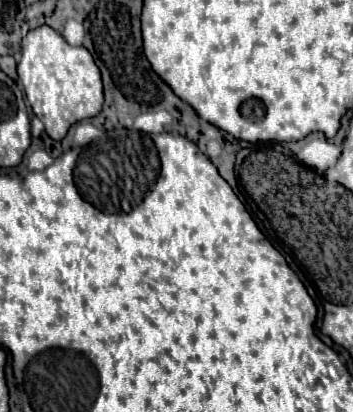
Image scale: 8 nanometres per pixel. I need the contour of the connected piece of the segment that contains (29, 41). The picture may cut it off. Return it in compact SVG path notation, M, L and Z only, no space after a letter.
M41 25L37 29L31 29L23 39L23 57L17 64L18 81L23 83L25 97L28 105L31 105L33 113L43 121L45 131L51 139L61 141L69 127L81 119L95 117L101 111L103 105L103 83L99 67L95 65L91 53L85 47L73 47L69 45L55 29L49 25Z

